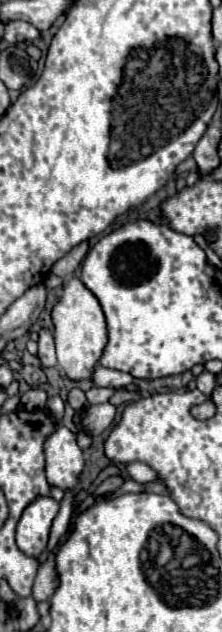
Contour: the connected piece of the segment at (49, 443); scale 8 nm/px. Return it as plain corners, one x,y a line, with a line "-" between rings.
62,424
44,440
46,478
62,490
74,488
86,466
82,450
76,446
76,436

